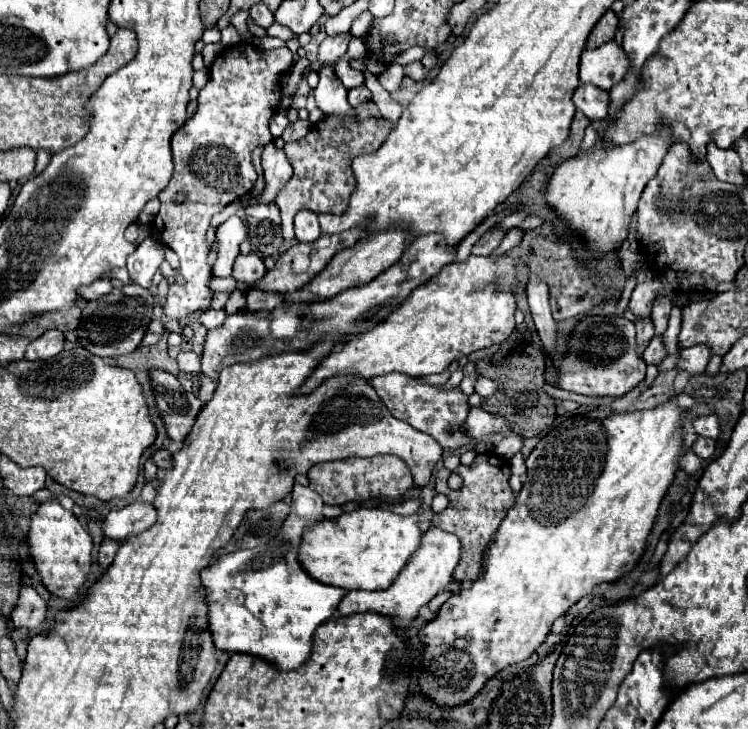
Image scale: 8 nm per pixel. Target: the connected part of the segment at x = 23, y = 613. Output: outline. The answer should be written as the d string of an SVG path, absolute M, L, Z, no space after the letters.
M20 587L20 597L16 603L16 613L12 623L18 629L44 631L46 627L46 601L38 595L34 587Z

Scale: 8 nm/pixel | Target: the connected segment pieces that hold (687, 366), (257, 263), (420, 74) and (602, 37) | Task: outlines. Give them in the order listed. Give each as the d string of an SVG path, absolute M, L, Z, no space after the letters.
M704 343L692 345L692 347L688 347L688 349L682 349L680 361L678 361L678 369L680 369L680 371L688 371L688 373L692 373L692 375L704 373L710 357L712 357L712 351L710 351L708 345L704 345Z
M250 253L250 255L238 255L236 263L234 263L234 279L242 285L250 285L254 281L258 281L262 275L266 273L266 267L260 259L258 253Z
M414 61L414 63L410 63L410 65L406 65L404 67L406 69L406 75L410 77L410 79L416 79L416 81L422 81L422 79L428 79L428 69L422 65L422 61Z
M610 9L602 15L602 19L596 23L596 27L592 29L588 41L586 41L586 49L596 49L608 41L614 39L616 35L616 29L618 29L618 17L616 13Z

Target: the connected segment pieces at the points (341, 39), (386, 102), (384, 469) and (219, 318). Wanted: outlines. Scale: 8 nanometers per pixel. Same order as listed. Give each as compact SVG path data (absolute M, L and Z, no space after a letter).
M338 35L338 37L326 37L318 49L318 63L320 67L334 67L346 53L350 35Z
M364 71L364 85L370 87L370 91L372 91L372 101L380 107L382 117L394 125L394 123L400 119L400 113L402 113L400 103L380 85L378 77L376 77L374 73L370 73L370 71Z
M348 457L340 461L318 463L308 471L308 479L312 475L312 489L324 499L326 505L344 505L348 501L368 501L368 499L396 499L402 497L412 485L412 473L402 459L396 457Z
M220 309L220 311L206 311L206 313L202 313L200 323L202 323L206 329L216 329L216 327L220 327L220 325L224 323L224 319L226 319L224 309Z

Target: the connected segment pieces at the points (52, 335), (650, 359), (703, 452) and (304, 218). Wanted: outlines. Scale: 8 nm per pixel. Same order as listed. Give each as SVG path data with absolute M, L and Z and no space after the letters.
M46 331L26 347L24 359L28 361L50 359L50 357L56 357L62 349L64 349L64 335L60 331Z
M662 335L652 337L652 341L648 343L648 347L646 347L644 353L642 353L644 361L646 361L646 363L654 363L654 365L660 365L660 361L662 361L666 355L668 355L668 349L666 349L666 345L664 345Z
M698 437L698 441L692 445L692 451L700 455L702 459L711 459L716 449L716 441L706 437Z
M300 209L294 217L294 229L296 239L302 243L310 243L322 235L318 225L318 213L312 213L310 209Z

